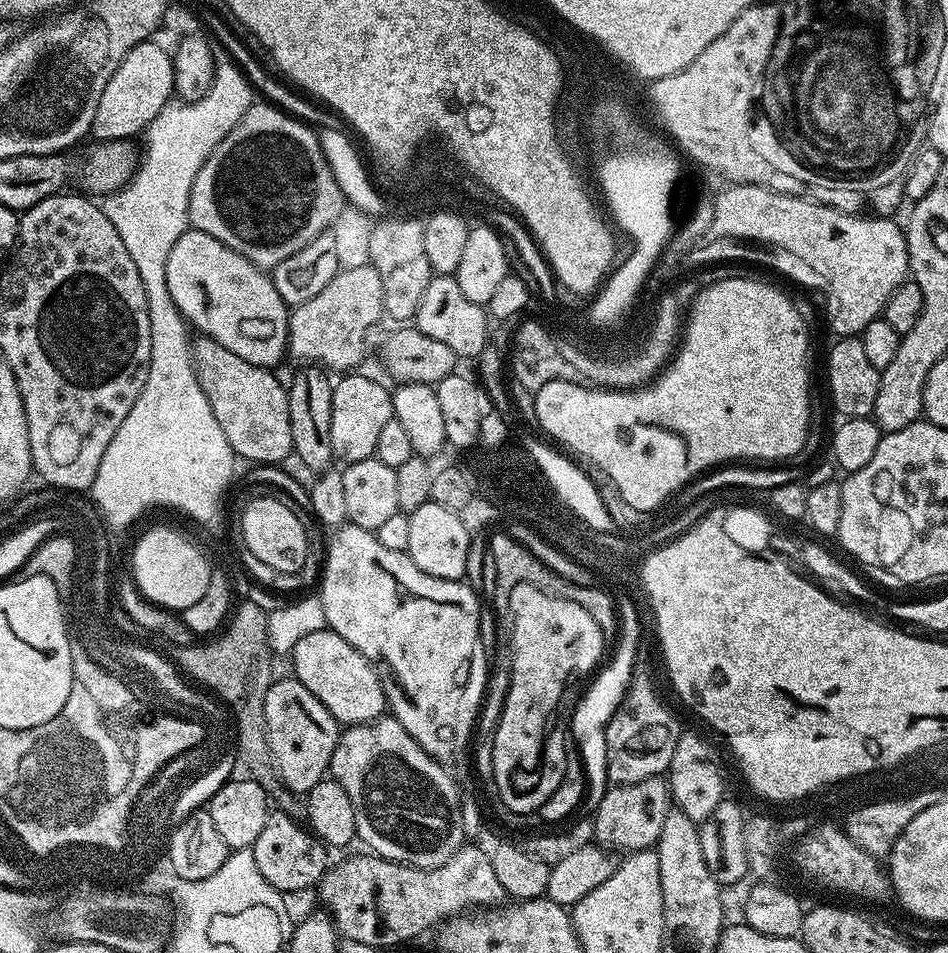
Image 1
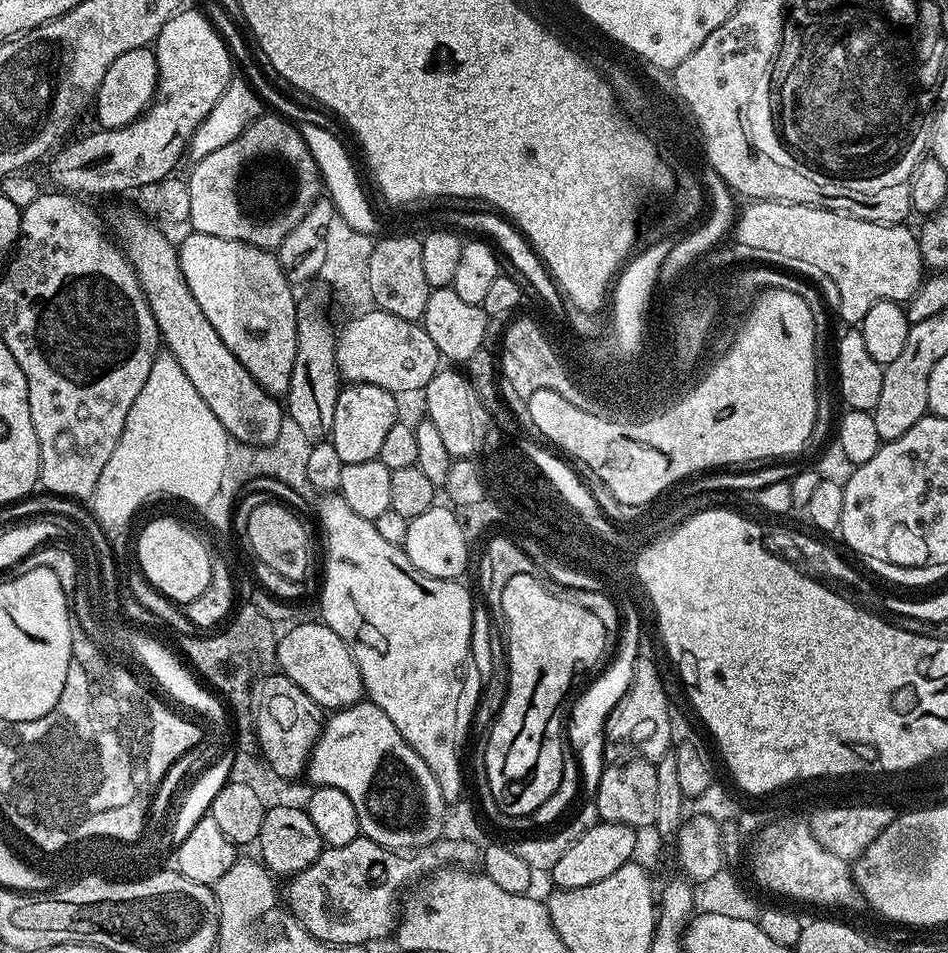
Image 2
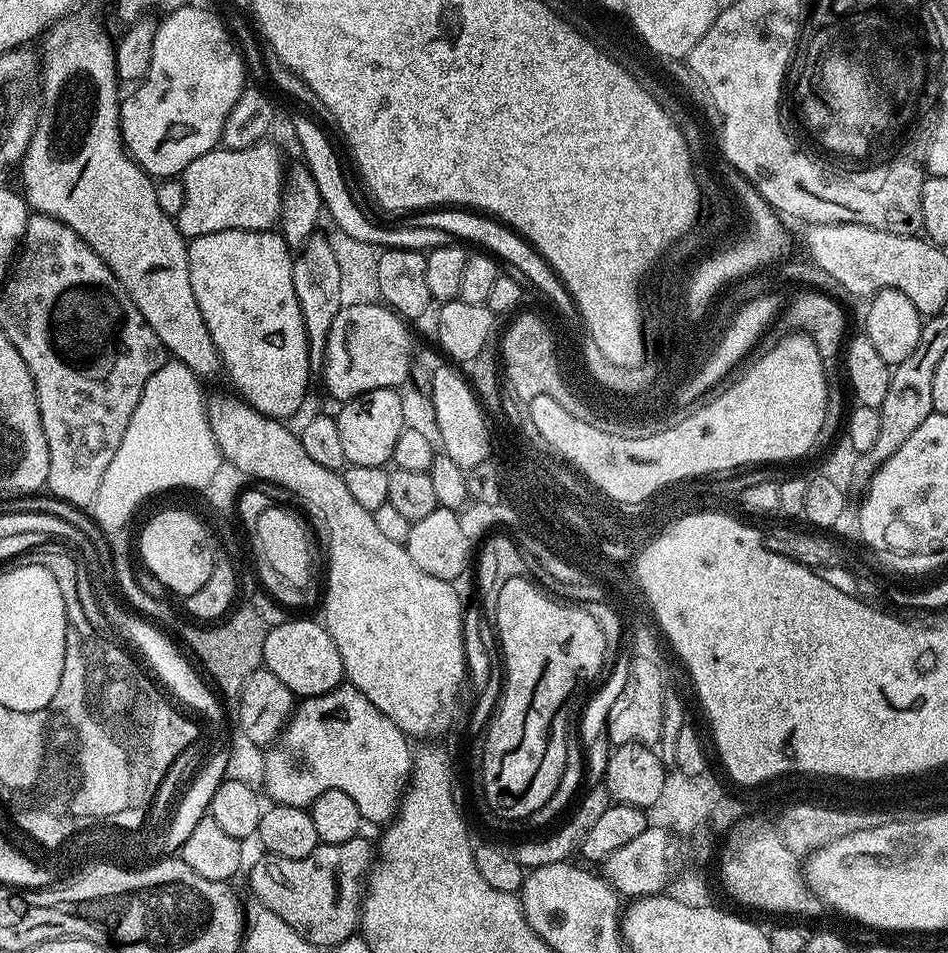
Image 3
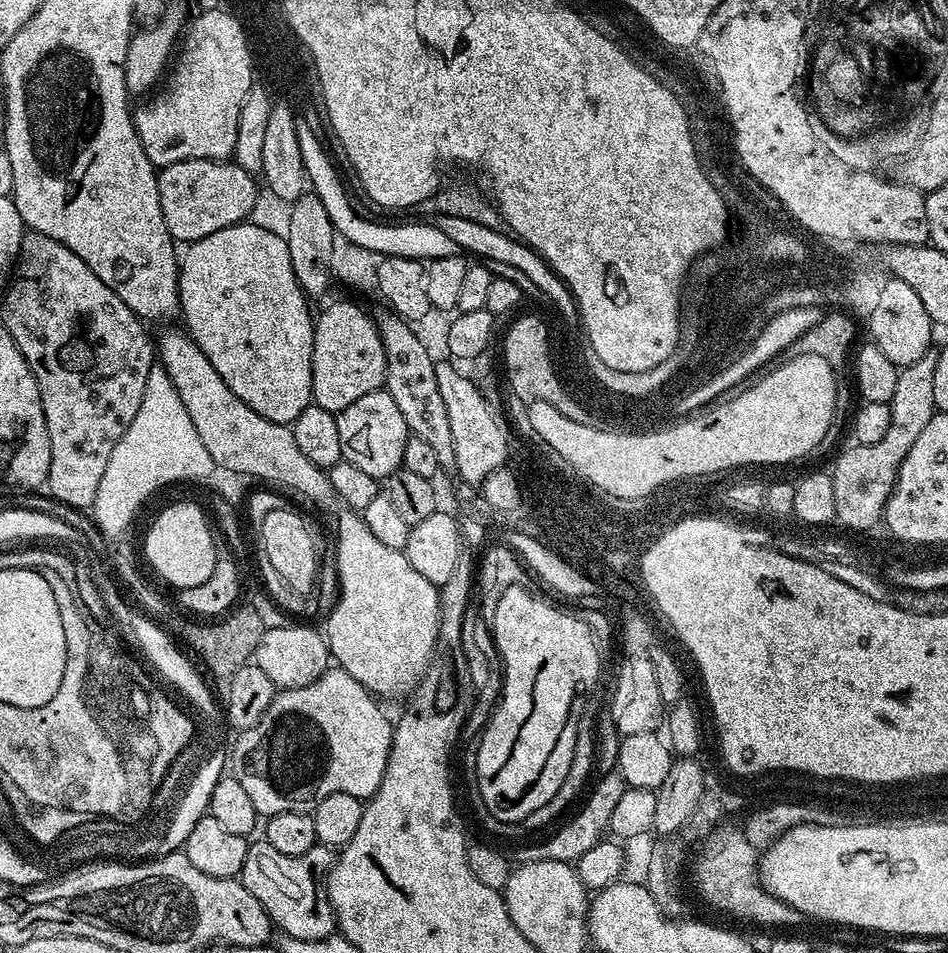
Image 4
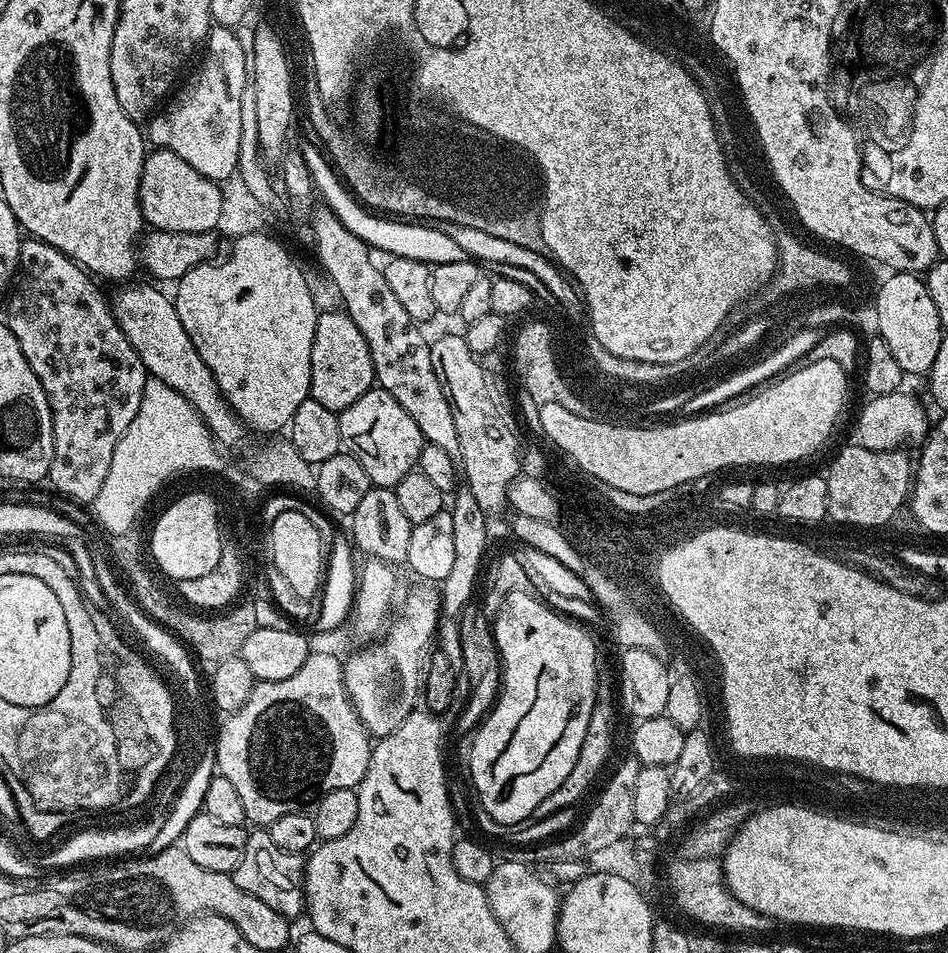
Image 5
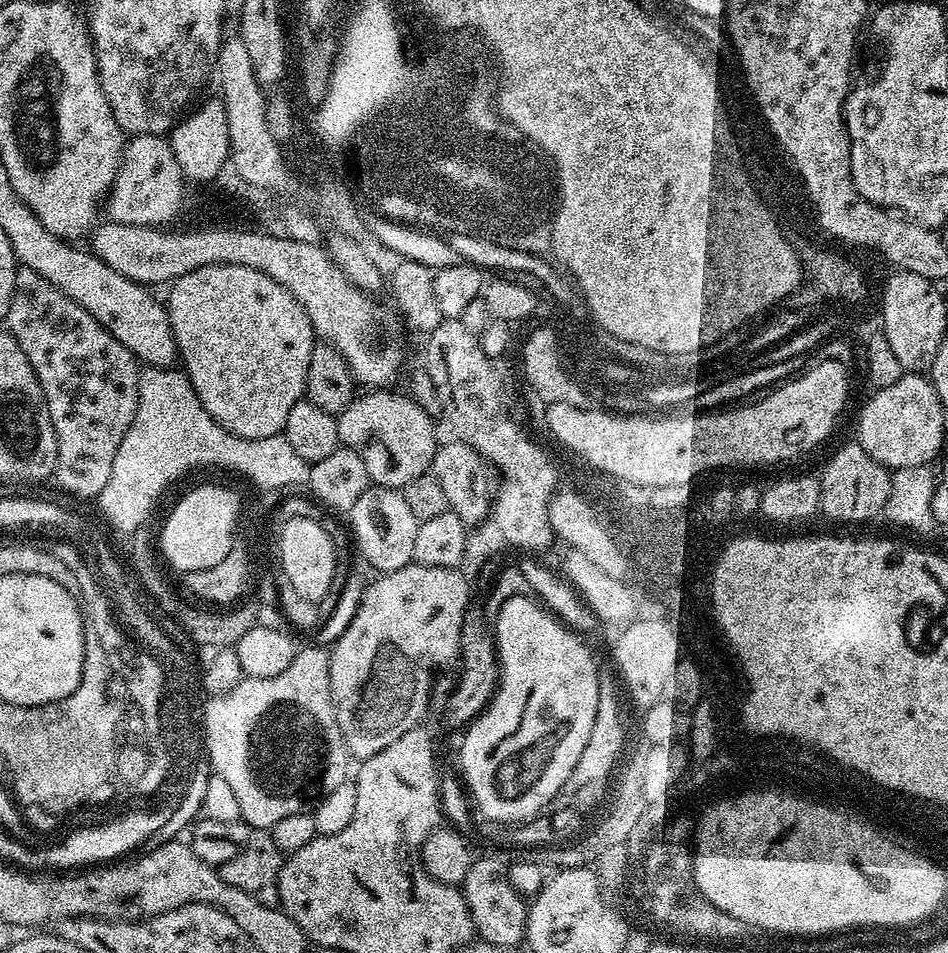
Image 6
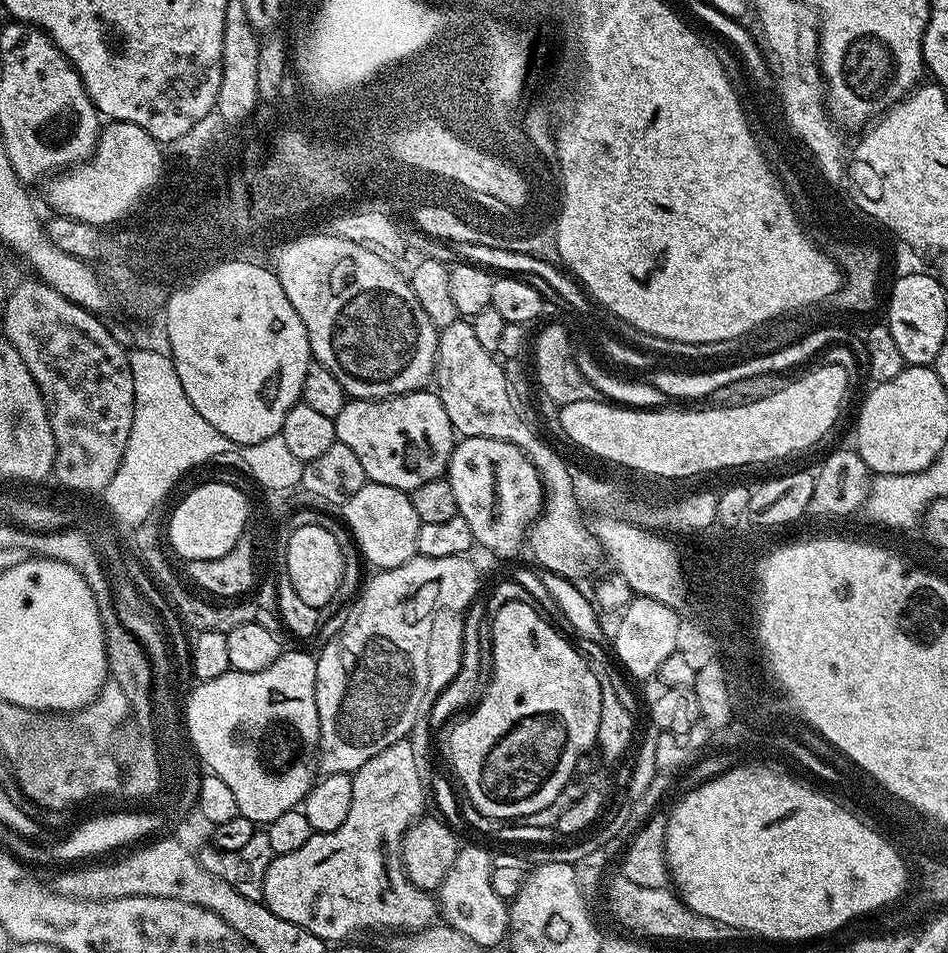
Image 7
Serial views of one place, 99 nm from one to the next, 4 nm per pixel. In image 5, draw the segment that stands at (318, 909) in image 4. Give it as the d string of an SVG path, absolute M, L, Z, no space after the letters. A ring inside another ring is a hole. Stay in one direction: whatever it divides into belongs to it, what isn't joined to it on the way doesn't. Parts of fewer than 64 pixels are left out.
M256 826L249 831L246 838L246 851L242 853L242 862L232 871L231 876L238 887L246 890L246 894L254 894L270 906L278 914L295 918L305 911L304 907L304 862L301 854L290 854L281 850L270 838L270 834L263 827Z

